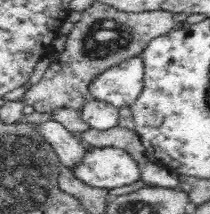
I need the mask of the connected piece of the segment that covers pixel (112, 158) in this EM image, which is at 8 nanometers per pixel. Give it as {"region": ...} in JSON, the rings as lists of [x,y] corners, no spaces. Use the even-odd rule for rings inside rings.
{"region":[[[91,147],[75,175],[94,187],[114,189],[140,179],[137,162],[127,151],[115,147]]]}

